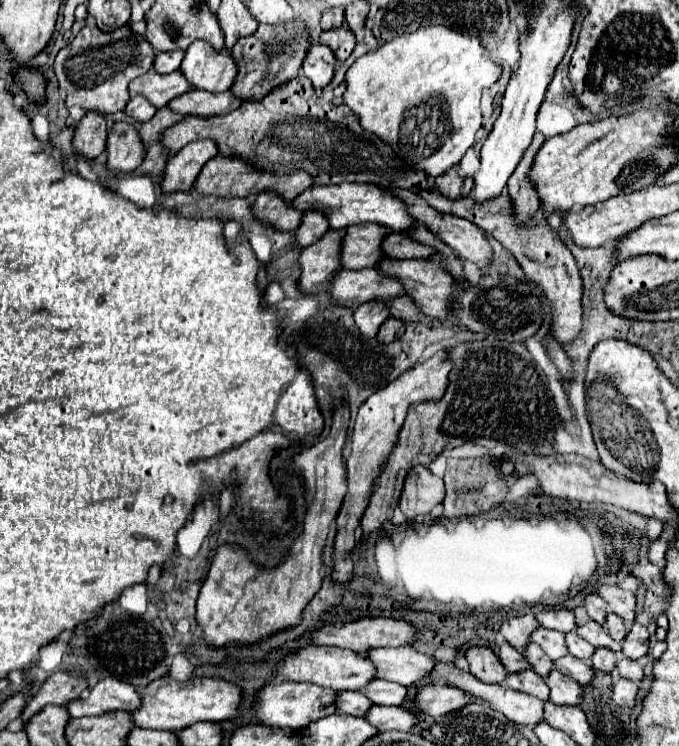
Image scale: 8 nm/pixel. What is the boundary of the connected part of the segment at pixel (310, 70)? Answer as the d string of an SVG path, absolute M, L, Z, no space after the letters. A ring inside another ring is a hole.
M315 43L309 51L309 55L305 57L303 73L305 73L305 77L311 79L315 89L321 89L333 79L335 63L337 63L337 57L333 55L333 51L327 45Z

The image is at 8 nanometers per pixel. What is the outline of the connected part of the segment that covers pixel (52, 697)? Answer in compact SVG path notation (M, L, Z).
M63 671L53 673L41 689L27 701L21 719L27 723L35 713L39 713L45 705L55 703L55 705L67 705L69 701L75 701L81 697L81 693L87 689L87 679L79 675L69 675Z

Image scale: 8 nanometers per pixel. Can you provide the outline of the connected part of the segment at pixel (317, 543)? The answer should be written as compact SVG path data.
M335 409L333 427L325 441L303 449L295 457L295 465L303 469L307 483L307 517L299 545L291 551L283 565L273 571L259 571L247 553L233 545L221 545L213 557L209 575L197 599L197 625L203 629L207 645L225 647L229 643L253 645L277 631L297 627L303 609L321 589L321 553L331 521L337 517L345 497L345 461L341 455L345 431L349 425L349 409Z

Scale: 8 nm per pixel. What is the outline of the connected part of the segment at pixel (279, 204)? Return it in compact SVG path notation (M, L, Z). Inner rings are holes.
M265 191L257 197L255 201L255 213L257 217L271 225L277 231L295 231L301 225L301 217L303 213L299 209L295 209L289 201L285 201L279 193L275 191Z

